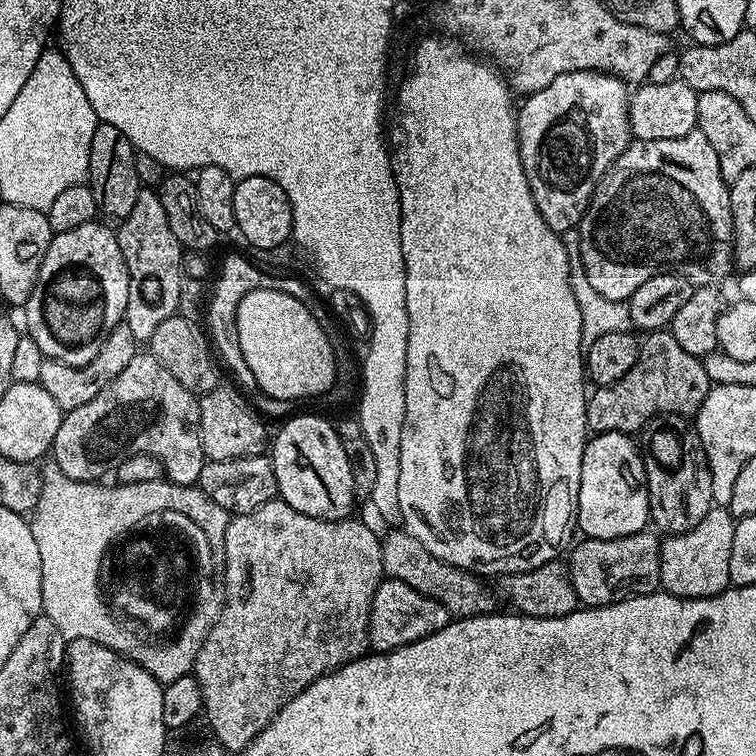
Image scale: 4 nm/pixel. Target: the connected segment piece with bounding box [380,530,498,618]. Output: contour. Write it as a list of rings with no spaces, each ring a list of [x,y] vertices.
[[[388,530],[388,533],[383,533],[380,549],[385,577],[406,582],[406,586],[414,586],[418,594],[426,594],[442,602],[449,617],[487,616],[488,613],[497,611],[496,596],[484,585],[487,583],[481,577],[434,558],[434,554],[430,554],[430,550],[426,550],[426,546],[422,546],[422,542],[418,542],[418,538],[414,538],[414,534],[407,530]]]

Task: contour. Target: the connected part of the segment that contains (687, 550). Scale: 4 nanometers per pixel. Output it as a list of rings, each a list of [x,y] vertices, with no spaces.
[[[714,506],[695,528],[665,537],[660,545],[660,585],[678,597],[712,597],[730,586],[730,551],[735,520],[722,506]]]

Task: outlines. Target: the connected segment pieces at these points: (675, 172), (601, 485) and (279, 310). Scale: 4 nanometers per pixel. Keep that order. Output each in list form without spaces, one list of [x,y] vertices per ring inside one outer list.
[[[697,130],[677,140],[633,139],[628,148],[622,150],[622,154],[618,154],[616,161],[604,172],[591,202],[588,203],[588,208],[584,211],[584,219],[578,225],[581,234],[581,262],[591,285],[605,298],[627,301],[634,294],[634,290],[638,290],[638,286],[646,282],[646,278],[654,278],[659,272],[679,272],[689,278],[700,276],[699,283],[704,286],[720,282],[716,280],[722,279],[732,264],[732,211],[729,187],[729,181],[722,178],[722,170],[718,166],[718,154],[714,154],[714,146],[710,146],[706,134]]]
[[[598,432],[584,445],[582,474],[576,499],[575,527],[581,537],[589,540],[613,540],[616,536],[629,536],[649,527],[648,487],[644,481],[644,458],[631,435],[626,432]]]
[[[250,290],[236,307],[235,330],[240,353],[246,358],[246,366],[250,366],[250,374],[254,374],[256,388],[270,399],[308,400],[311,396],[323,397],[331,390],[336,376],[334,352],[322,326],[298,298],[282,294],[282,290]]]

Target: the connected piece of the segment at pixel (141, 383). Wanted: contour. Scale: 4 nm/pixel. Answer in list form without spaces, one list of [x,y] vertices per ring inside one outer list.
[[[137,354],[130,366],[126,366],[126,370],[122,370],[122,374],[118,374],[118,378],[114,378],[114,382],[110,382],[102,394],[98,394],[98,398],[90,398],[90,402],[78,406],[78,410],[61,415],[50,456],[66,478],[96,482],[107,477],[104,476],[107,472],[108,475],[115,473],[118,465],[134,454],[150,454],[158,458],[164,467],[165,477],[174,484],[195,485],[206,459],[200,437],[199,399],[151,354]]]

